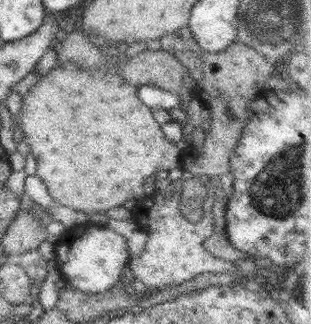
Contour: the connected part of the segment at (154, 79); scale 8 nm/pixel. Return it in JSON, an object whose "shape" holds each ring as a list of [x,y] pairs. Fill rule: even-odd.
{"shape":[[[146,49],[120,66],[119,74],[129,84],[154,85],[174,92],[180,98],[180,108],[187,110],[189,101],[198,94],[186,66],[172,54]]]}

